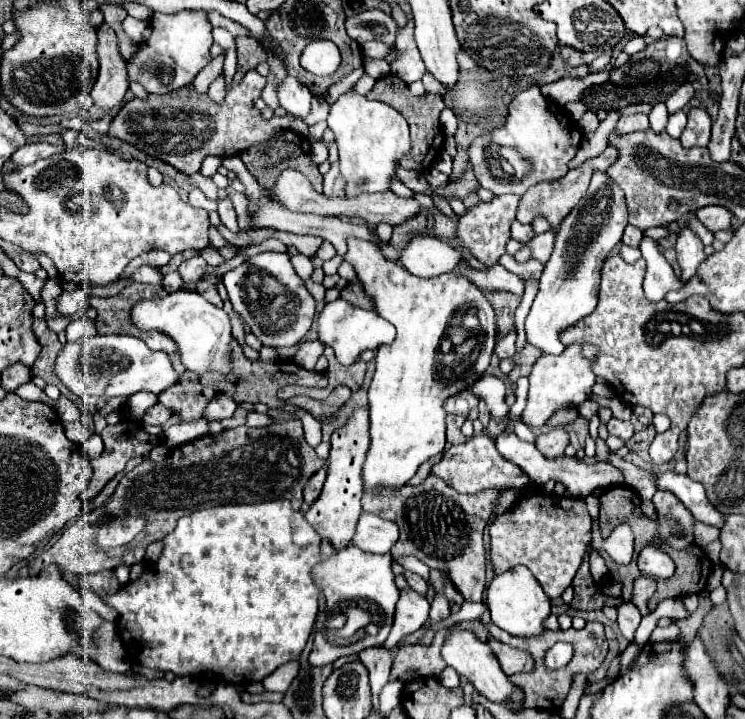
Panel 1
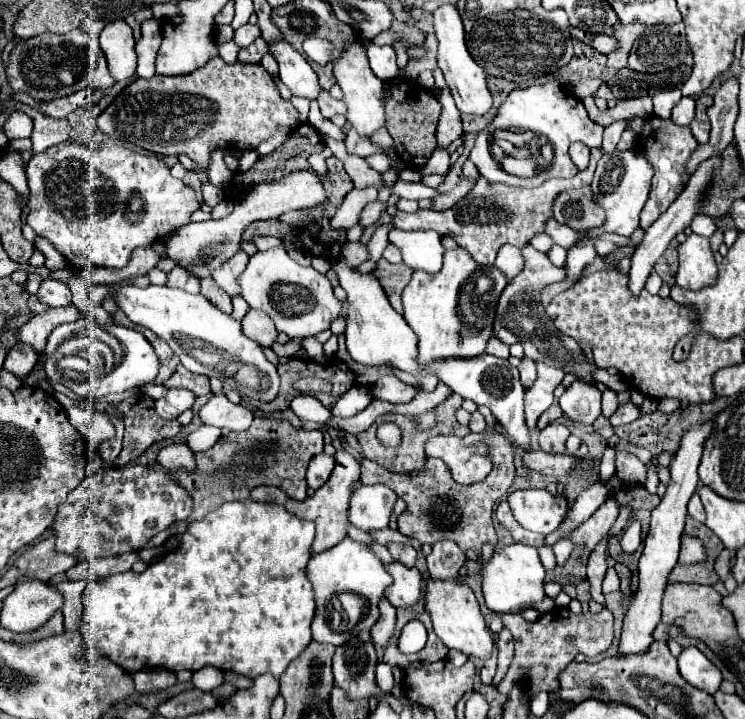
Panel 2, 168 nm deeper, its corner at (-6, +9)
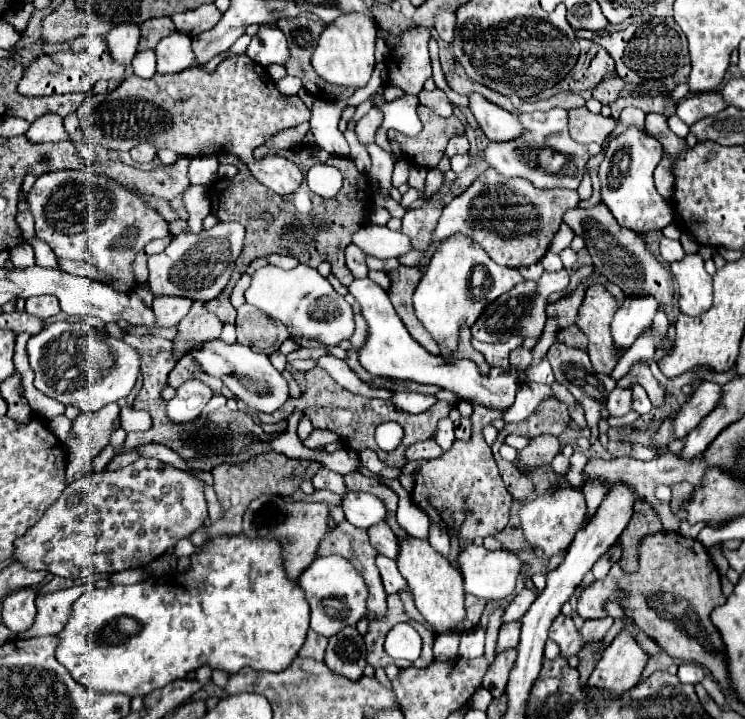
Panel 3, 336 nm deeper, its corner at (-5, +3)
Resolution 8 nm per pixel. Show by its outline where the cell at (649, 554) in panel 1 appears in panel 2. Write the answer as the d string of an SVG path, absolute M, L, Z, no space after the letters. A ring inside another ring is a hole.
M708 420L702 426L690 428L684 434L678 452L672 456L672 464L670 464L672 482L670 482L670 486L668 486L662 502L652 510L650 530L648 530L648 536L644 540L644 552L642 552L642 558L640 558L640 564L638 564L640 586L638 586L638 594L634 596L634 602L628 608L626 618L624 618L622 640L620 640L620 654L640 654L640 652L646 652L648 646L654 642L652 630L660 622L662 592L666 588L666 578L668 578L670 570L678 562L680 538L682 538L684 518L686 518L686 504L688 504L690 496L696 492L696 486L698 486L698 472L696 472L696 468L700 464L702 444L710 436L710 430L712 430L712 420Z

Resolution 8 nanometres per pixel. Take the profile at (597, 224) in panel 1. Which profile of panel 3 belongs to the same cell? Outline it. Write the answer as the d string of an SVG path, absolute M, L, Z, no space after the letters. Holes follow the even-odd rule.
M629 126L623 134L615 136L605 152L605 160L599 168L601 178L601 198L603 202L611 202L611 212L621 226L645 234L649 230L661 230L669 222L673 222L671 204L661 198L653 186L653 170L661 162L663 148L661 144L649 136L645 130Z

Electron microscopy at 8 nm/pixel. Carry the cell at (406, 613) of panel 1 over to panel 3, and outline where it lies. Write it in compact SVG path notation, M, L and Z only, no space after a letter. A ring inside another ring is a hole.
M377 554L375 564L381 572L381 580L383 580L383 586L385 586L387 594L397 594L399 590L407 588L407 582L401 578L401 572L397 570L397 564L391 558L387 558L383 554Z

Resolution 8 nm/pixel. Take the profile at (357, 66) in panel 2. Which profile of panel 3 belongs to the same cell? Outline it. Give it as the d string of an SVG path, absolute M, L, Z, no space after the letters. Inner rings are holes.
M351 12L351 14L343 14L339 18L335 18L335 22L327 24L325 30L321 32L319 44L313 52L311 64L313 64L315 72L331 84L345 84L345 86L363 88L369 82L373 68L375 68L375 56L373 56L375 32L377 32L375 22L365 14Z

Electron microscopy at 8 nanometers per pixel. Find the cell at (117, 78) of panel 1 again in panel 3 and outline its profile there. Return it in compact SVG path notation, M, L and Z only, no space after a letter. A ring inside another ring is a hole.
M123 22L123 24L113 26L107 34L107 44L115 62L123 62L125 66L129 66L135 56L139 38L141 38L141 30L137 24Z

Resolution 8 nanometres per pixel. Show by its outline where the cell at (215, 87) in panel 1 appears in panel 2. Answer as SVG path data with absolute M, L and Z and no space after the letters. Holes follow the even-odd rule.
M234 40L224 42L224 44L220 44L220 46L218 46L220 58L224 58L228 64L234 64L234 62L236 62L236 54L238 54L238 50L240 50L240 48L236 48Z

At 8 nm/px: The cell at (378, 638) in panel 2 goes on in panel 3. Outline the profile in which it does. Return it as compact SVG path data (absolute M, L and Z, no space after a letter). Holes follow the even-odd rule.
M339 522L335 526L329 526L327 534L323 536L319 548L317 548L317 556L329 556L329 554L339 554L343 556L345 560L349 560L357 570L359 574L363 576L365 584L367 584L367 590L369 590L369 596L367 596L367 610L375 616L375 618L383 618L385 616L385 610L387 610L387 604L385 604L385 590L383 590L383 584L381 584L381 576L379 576L379 570L375 566L375 556L377 556L377 550L369 544L369 538L367 538L367 530L363 528L357 528L349 522Z

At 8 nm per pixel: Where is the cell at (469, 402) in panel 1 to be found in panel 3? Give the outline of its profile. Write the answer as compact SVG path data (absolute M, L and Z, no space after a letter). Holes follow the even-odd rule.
M313 430L313 432L309 434L309 438L303 440L303 446L315 450L315 448L323 448L323 446L327 446L329 442L337 442L337 440L339 440L339 436L333 434L333 432L329 432L329 430Z

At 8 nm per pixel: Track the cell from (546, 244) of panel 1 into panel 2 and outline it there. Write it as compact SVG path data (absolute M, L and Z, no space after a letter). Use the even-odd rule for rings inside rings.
M552 244L552 248L548 250L548 258L550 258L550 262L554 266L562 266L564 260L566 260L566 250L562 246L558 246L558 244Z

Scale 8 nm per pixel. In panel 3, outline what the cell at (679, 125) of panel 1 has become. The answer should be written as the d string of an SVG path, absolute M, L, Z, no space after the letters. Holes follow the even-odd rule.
M713 90L713 92L703 92L703 94L689 94L685 96L679 106L677 106L677 116L685 122L685 124L695 124L707 116L713 116L717 112L721 112L727 104L723 102L721 92Z

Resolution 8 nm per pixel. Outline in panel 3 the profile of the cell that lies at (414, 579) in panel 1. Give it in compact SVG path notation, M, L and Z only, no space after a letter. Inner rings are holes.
M381 520L377 526L367 528L369 542L375 546L375 550L387 558L397 558L397 536L389 528L385 520Z

